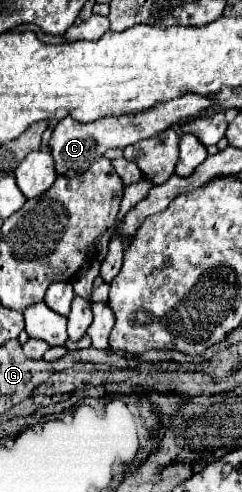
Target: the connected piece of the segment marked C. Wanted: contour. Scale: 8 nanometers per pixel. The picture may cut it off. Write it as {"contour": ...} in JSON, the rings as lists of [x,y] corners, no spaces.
{"contour":[[[187,93],[181,95],[173,101],[167,101],[165,105],[155,105],[155,109],[145,111],[137,117],[105,117],[101,121],[93,121],[93,123],[85,123],[81,125],[79,121],[75,121],[71,115],[61,119],[51,135],[51,143],[49,149],[53,153],[55,159],[55,169],[59,175],[65,177],[75,177],[85,173],[99,157],[105,155],[105,151],[109,149],[123,149],[127,145],[133,145],[141,139],[149,139],[165,129],[175,127],[179,121],[191,121],[195,117],[199,117],[205,109],[213,107],[217,103],[215,97],[203,97],[203,95],[195,95],[195,93]]]}

